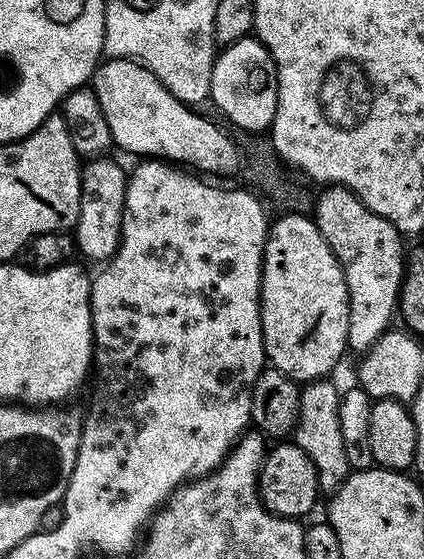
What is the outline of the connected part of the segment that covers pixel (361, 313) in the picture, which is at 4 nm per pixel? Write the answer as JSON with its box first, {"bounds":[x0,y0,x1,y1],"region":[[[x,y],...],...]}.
{"bounds":[313,186,405,354],"region":[[[330,186],[324,188],[318,201],[313,205],[313,220],[322,237],[329,243],[330,249],[342,267],[343,278],[346,281],[347,294],[349,295],[349,335],[347,336],[347,348],[353,354],[366,353],[382,333],[392,328],[391,320],[396,320],[399,295],[402,290],[402,282],[405,276],[405,249],[403,253],[402,234],[399,229],[393,227],[387,219],[382,219],[375,212],[370,212],[361,203],[354,192],[343,186]]]}

